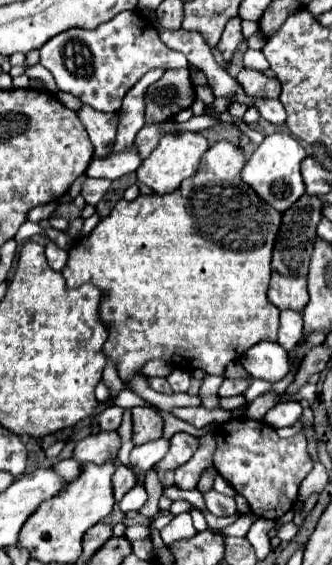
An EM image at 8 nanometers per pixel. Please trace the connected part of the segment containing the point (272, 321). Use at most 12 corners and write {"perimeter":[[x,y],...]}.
{"perimeter":[[215,143],[77,241],[105,357],[209,375],[277,339],[283,213]]}

